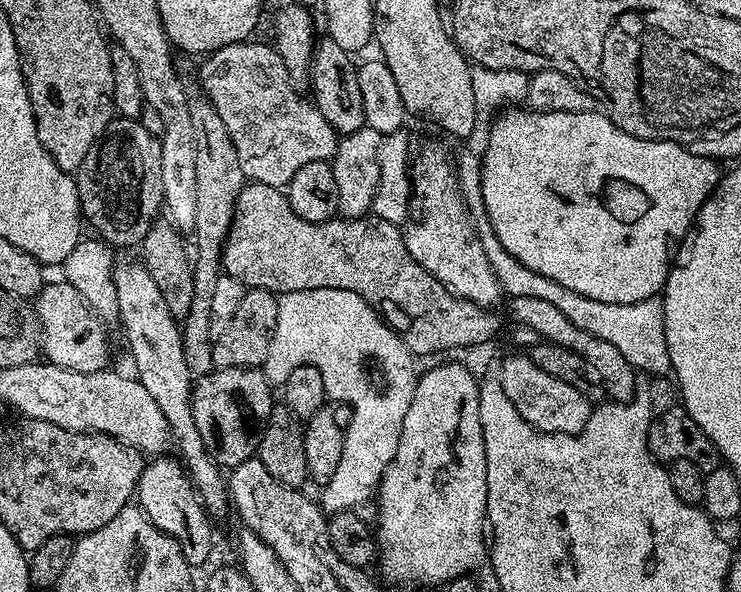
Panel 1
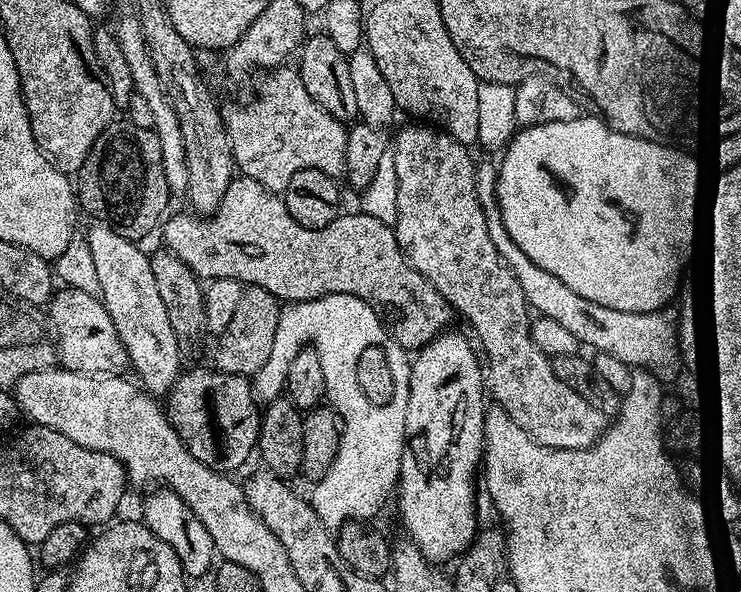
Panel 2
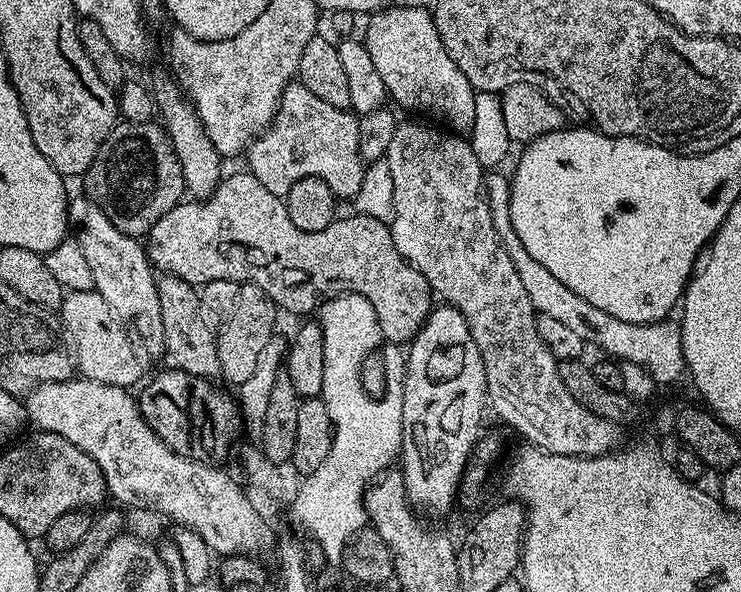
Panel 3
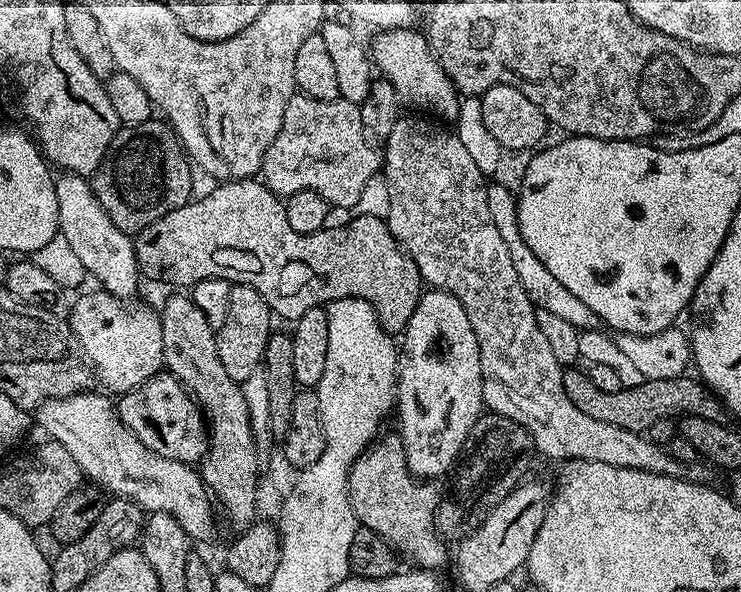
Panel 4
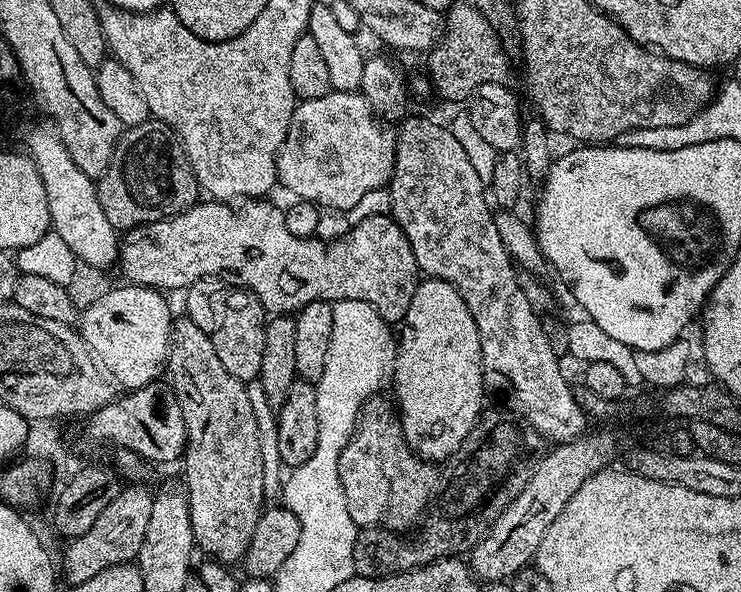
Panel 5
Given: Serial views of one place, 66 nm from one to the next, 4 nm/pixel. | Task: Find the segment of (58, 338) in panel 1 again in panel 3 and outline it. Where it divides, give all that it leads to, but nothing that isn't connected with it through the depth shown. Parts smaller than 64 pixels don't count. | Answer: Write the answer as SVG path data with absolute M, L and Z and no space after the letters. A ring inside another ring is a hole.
M94 290L68 292L60 303L58 320L62 325L63 335L70 345L75 367L83 379L101 380L103 384L126 389L131 389L132 384L141 383L140 375L144 372L143 366L140 365L141 353L129 329L125 327L120 317L114 314L114 310L106 306L106 298L102 298L102 294Z

